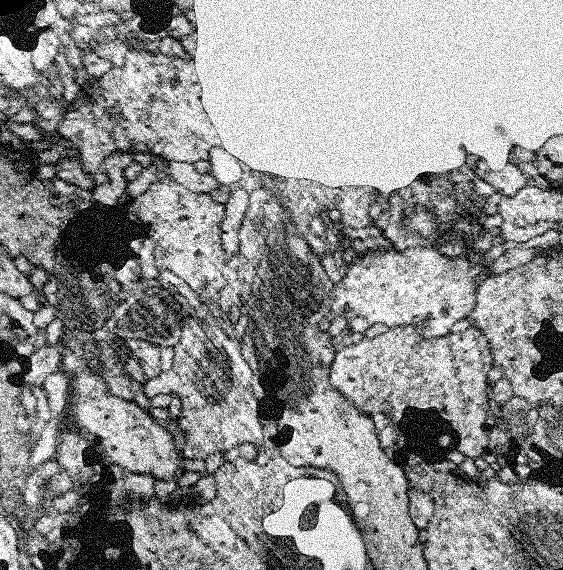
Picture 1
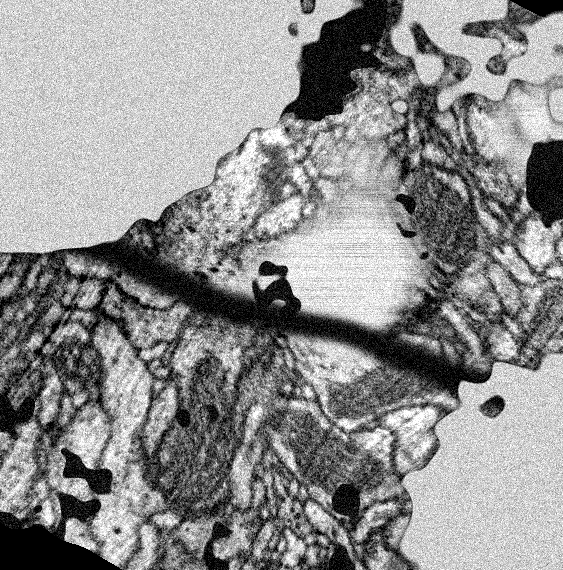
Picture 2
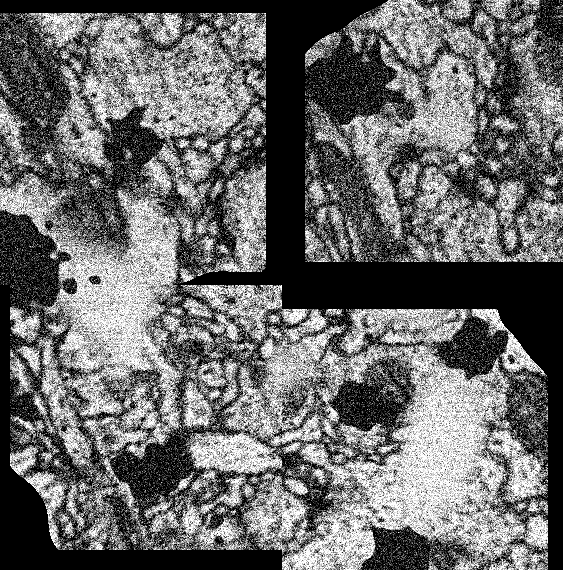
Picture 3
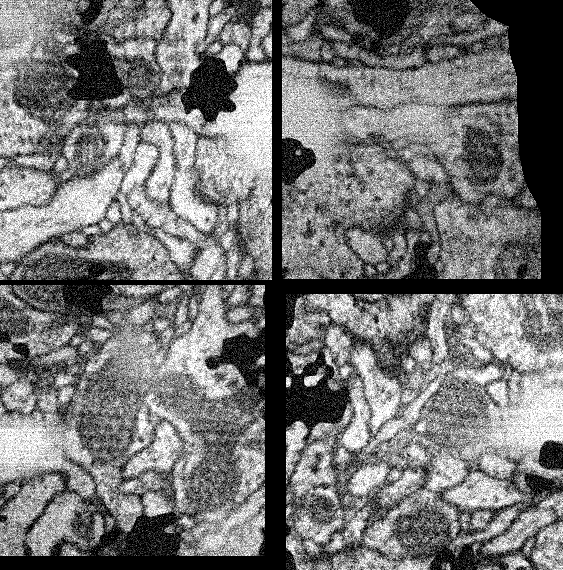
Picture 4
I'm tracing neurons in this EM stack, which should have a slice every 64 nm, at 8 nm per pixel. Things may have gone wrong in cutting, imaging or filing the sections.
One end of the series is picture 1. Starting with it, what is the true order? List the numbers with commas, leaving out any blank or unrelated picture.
1, 3, 2, 4

